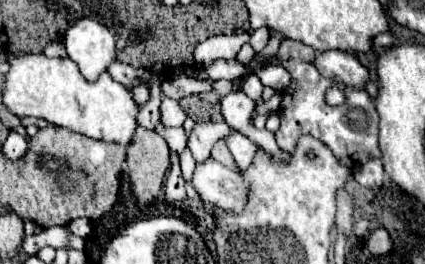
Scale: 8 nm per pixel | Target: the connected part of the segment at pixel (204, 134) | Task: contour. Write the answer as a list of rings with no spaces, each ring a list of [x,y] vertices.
[[[226,122],[196,123],[188,138],[187,147],[192,150],[196,162],[204,162],[210,156],[212,144],[233,131],[233,128],[230,128]]]

